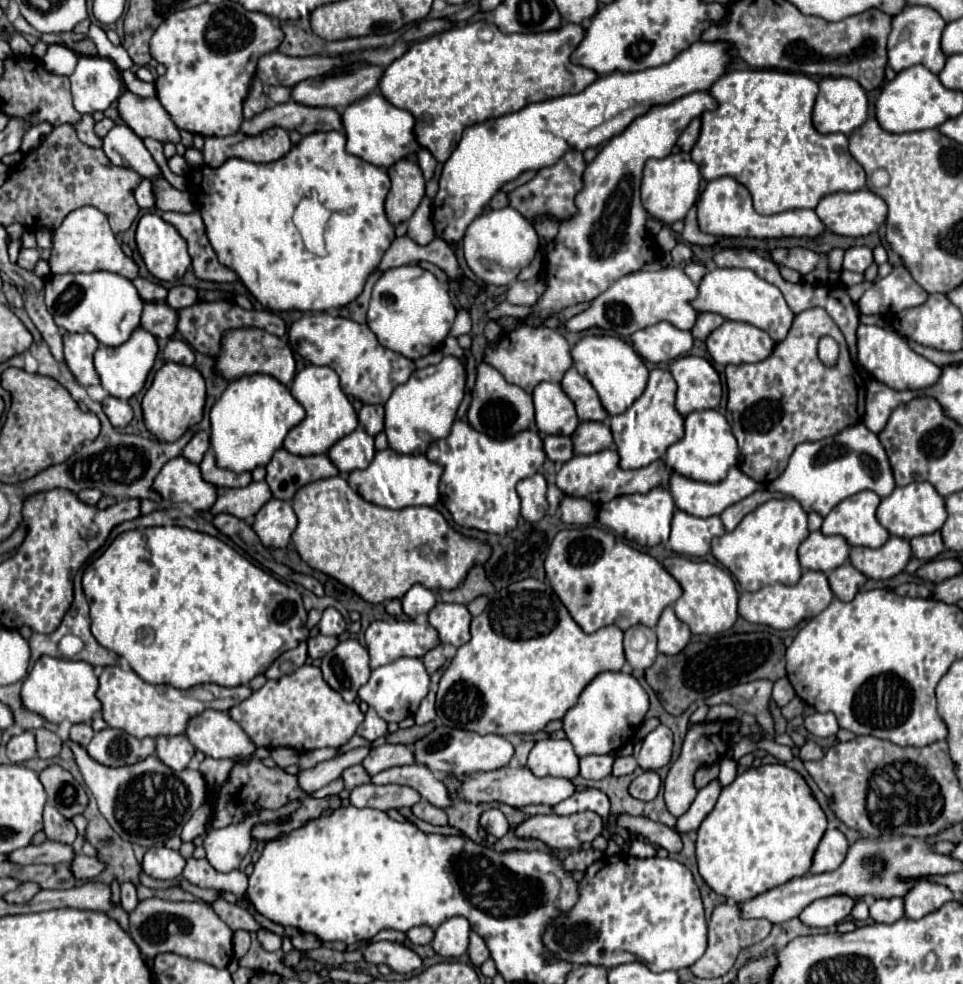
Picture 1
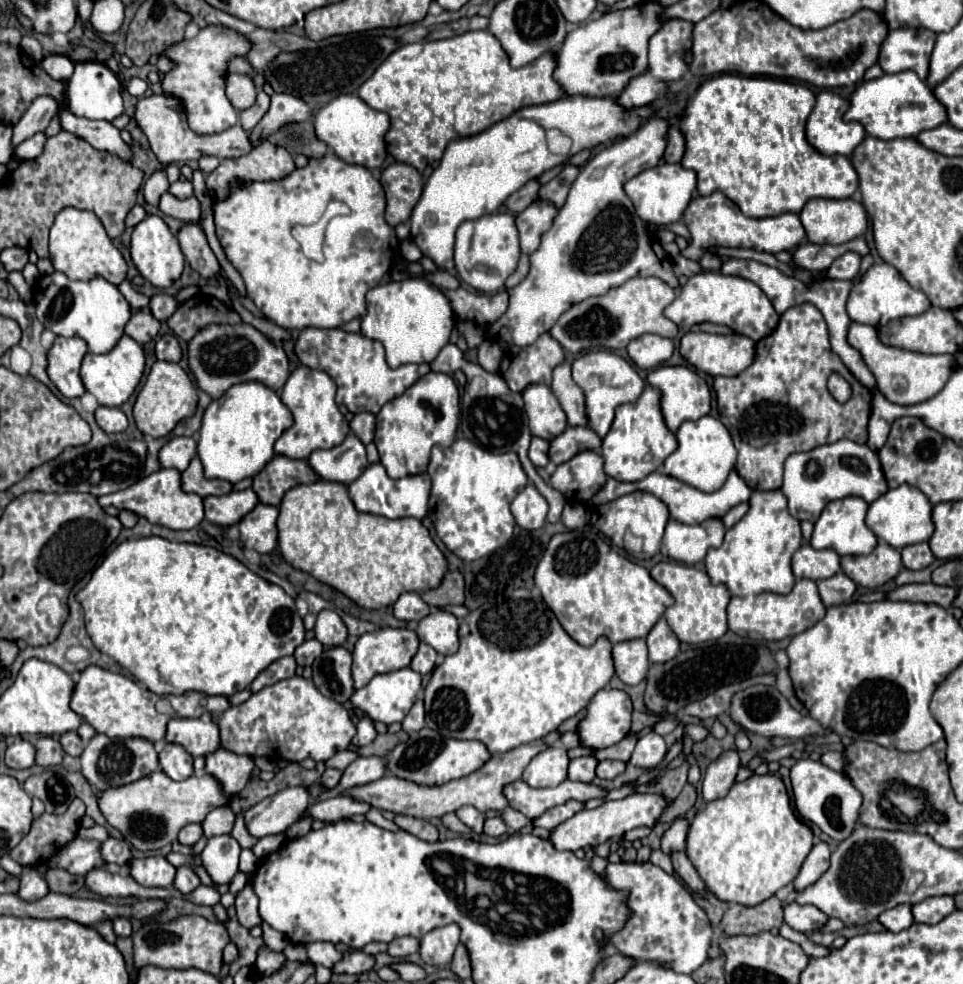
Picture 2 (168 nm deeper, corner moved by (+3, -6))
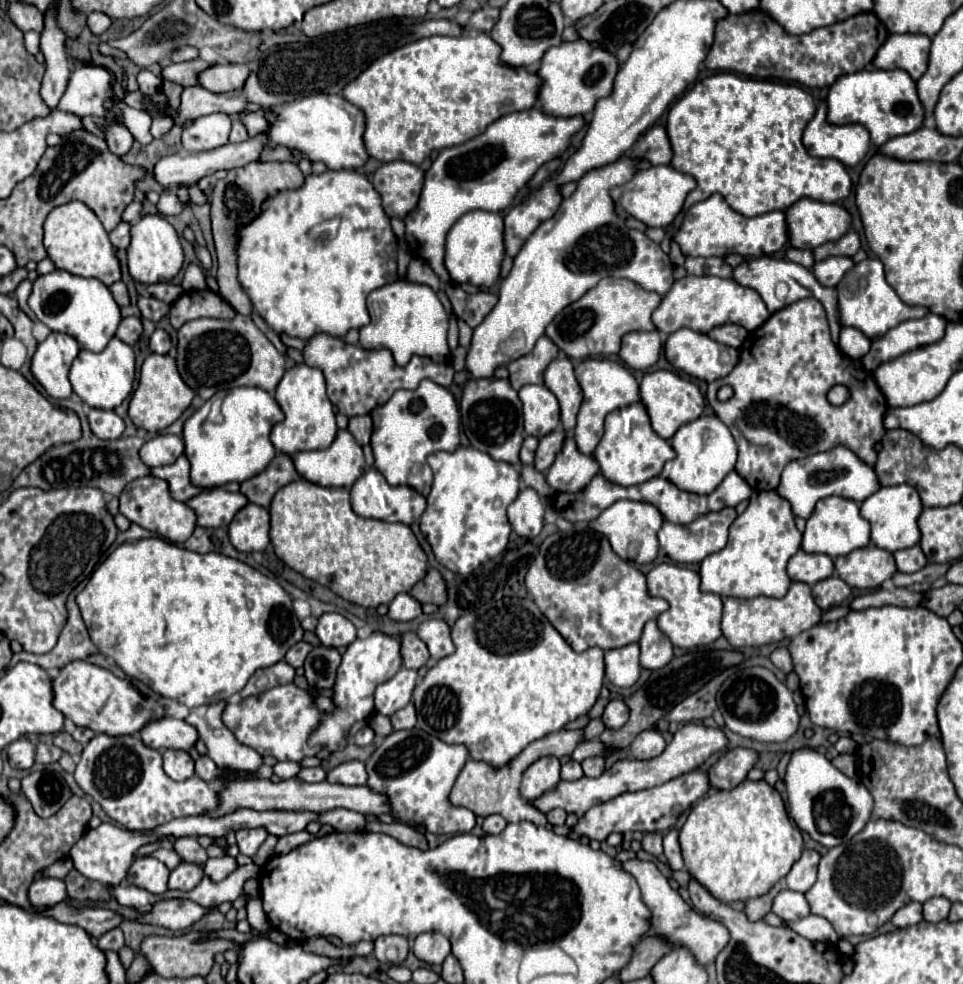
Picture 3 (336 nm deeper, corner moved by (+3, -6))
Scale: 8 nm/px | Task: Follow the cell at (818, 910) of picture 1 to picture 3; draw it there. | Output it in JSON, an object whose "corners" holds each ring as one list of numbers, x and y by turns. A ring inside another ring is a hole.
{"corners":[[782,889,772,901,772,913,776,913,784,921,796,921,810,915,810,907,802,893]]}

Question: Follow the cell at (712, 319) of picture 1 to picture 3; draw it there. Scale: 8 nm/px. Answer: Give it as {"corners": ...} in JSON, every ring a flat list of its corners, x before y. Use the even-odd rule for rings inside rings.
{"corners":[[722,325,722,327,714,327,708,333,710,339,714,339,718,343,724,343,728,347,736,347,736,349,744,343,746,335,748,335,748,331,744,327,740,327,740,325]]}

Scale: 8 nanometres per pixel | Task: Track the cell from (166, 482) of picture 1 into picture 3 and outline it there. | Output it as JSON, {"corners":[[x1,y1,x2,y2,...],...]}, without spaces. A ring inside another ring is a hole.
{"corners":[[146,475,146,477,134,479,132,483,128,483,128,487,124,487,120,501,122,501,120,503,120,513,128,521,132,521,132,523,148,529,150,533,156,533,158,537,168,539,172,543,184,543,196,527,194,511,186,503,174,501,168,493,168,483,158,479,158,477]]}

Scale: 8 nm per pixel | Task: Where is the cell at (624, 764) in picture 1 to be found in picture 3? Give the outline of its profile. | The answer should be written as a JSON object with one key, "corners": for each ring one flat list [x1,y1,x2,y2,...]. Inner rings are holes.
{"corners":[[592,757,582,761,582,771,586,777,600,777,604,773,604,757]]}

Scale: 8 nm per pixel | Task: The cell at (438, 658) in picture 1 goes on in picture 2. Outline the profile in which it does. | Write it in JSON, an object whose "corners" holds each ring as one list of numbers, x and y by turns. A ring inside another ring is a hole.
{"corners":[[420,643,420,649,418,649,418,653,414,655,410,667,412,667,414,671,418,671,420,675,426,675,426,673,430,673,430,671,434,669,436,657,438,657,438,653,436,653,432,647,428,647,426,643]]}

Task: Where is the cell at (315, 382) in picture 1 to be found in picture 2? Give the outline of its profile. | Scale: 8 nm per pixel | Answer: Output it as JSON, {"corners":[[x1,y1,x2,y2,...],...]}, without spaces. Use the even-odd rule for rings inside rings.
{"corners":[[298,367,290,373,282,393,280,393,284,405,294,415,294,425,282,433,282,437,276,441,274,451,278,455,286,455,290,459,308,459,312,451,318,449,330,449,340,445,346,435,350,433,348,421,340,413,334,397,336,397,336,383,332,377,324,371,316,371,310,367]]}

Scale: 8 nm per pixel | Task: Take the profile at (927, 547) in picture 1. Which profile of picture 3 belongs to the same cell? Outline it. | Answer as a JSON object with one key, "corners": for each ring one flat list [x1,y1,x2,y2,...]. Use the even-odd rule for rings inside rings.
{"corners":[[914,545,910,549,900,549,894,553,894,559,896,559,896,567,898,571,902,573,914,573,914,571,920,571,924,565,926,565,926,557,920,549,920,545]]}

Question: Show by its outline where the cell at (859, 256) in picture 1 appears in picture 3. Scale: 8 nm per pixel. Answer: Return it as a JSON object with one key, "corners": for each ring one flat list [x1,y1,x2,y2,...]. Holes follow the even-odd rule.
{"corners":[[832,257,832,259,824,259,820,263,814,263,812,273,816,275,816,279,824,285,824,287,836,287,836,283,840,283,840,279,844,277,844,273,852,267,852,259,850,257]]}

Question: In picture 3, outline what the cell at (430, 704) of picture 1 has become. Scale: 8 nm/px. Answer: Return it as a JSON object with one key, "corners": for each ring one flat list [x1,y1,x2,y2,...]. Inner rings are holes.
{"corners":[[408,703,404,709,396,711,396,713,390,717,390,721,392,721,394,731,398,731,398,729,412,729,412,727,416,725,416,711,414,711,414,705]]}

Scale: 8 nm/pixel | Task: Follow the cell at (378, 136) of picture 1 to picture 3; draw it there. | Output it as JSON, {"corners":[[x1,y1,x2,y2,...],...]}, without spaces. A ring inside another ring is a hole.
{"corners":[[308,95,296,99,292,103,282,103,280,107,270,107,274,113,274,121,266,119,266,111,244,111,238,119,244,123,248,137,256,137,264,133,268,137,270,147,288,147,300,151,310,161,322,161,328,169,356,169,362,167,370,157,364,149,364,113,348,103,342,95]]}

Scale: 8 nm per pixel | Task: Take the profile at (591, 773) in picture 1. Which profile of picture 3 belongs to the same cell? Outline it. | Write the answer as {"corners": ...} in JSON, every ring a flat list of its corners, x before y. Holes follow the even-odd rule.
{"corners":[[568,761,566,765,562,765,562,779,564,781,576,781,576,779,580,779,584,773,582,773,582,767,580,767,580,763,576,763,576,761]]}

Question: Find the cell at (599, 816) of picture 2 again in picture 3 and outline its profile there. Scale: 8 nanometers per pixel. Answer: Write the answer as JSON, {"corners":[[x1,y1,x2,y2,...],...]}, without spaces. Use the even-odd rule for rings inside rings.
{"corners":[[694,769,688,771,676,779,670,779,658,787,650,787,650,789,642,789,642,791,634,791,634,793,622,793,602,805,592,807,580,821,576,827,572,827,570,837,572,839,580,839,582,835,596,839,596,841,604,841,612,831,616,833,626,833,626,831,642,831,642,833,652,833,652,831,668,831,674,827,676,819,690,809,700,797,704,797,708,791,712,789,710,779,708,779,708,771,704,769]]}

